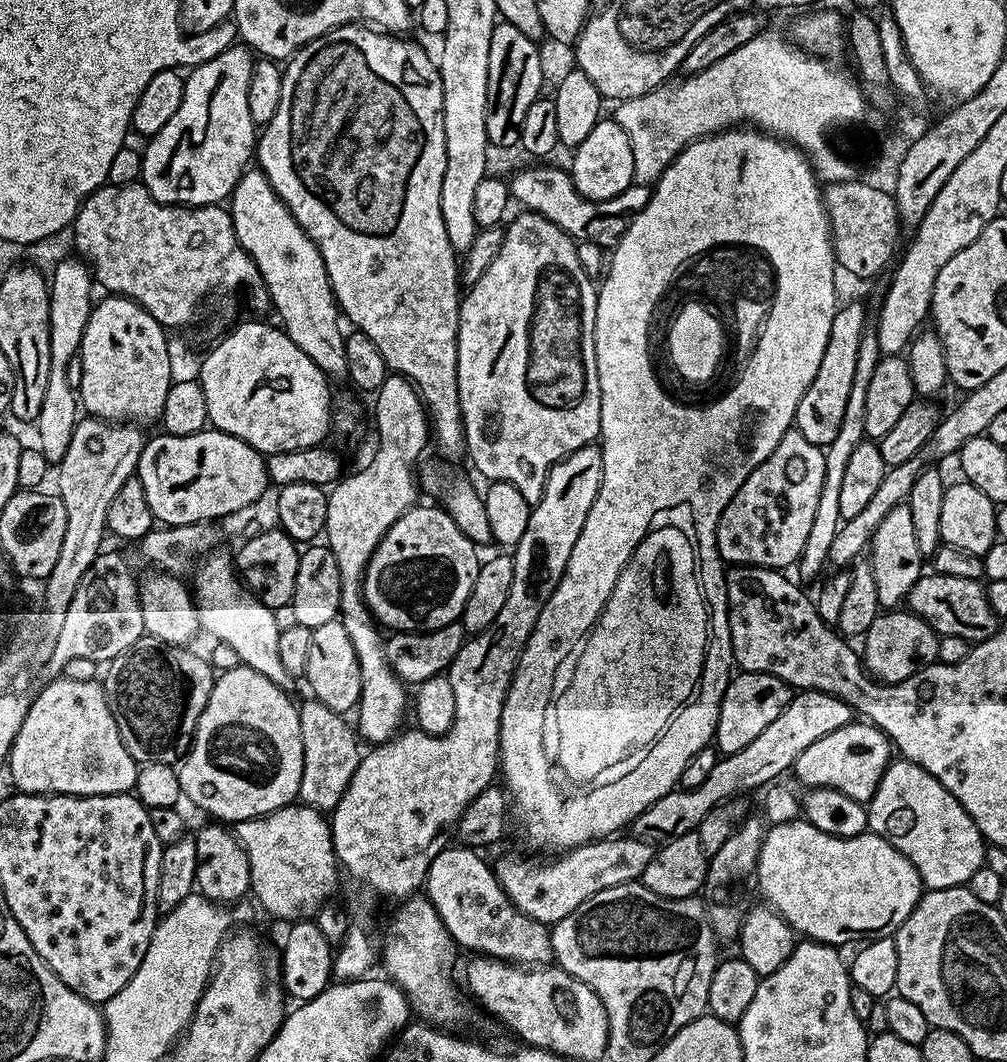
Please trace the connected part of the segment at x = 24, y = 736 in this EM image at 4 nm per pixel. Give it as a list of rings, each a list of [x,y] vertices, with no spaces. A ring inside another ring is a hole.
[[[61,678],[47,681],[43,685],[45,688],[33,700],[31,697],[30,703],[27,705],[28,713],[18,730],[18,734],[14,738],[6,765],[6,771],[12,775],[13,789],[16,792],[29,792],[32,796],[105,796],[106,794],[118,794],[119,792],[131,793],[136,786],[136,770],[138,765],[136,759],[126,750],[126,746],[122,742],[122,734],[118,734],[118,726],[114,722],[114,714],[110,714],[108,709],[108,699],[104,693],[103,683],[99,679],[68,679]]]

